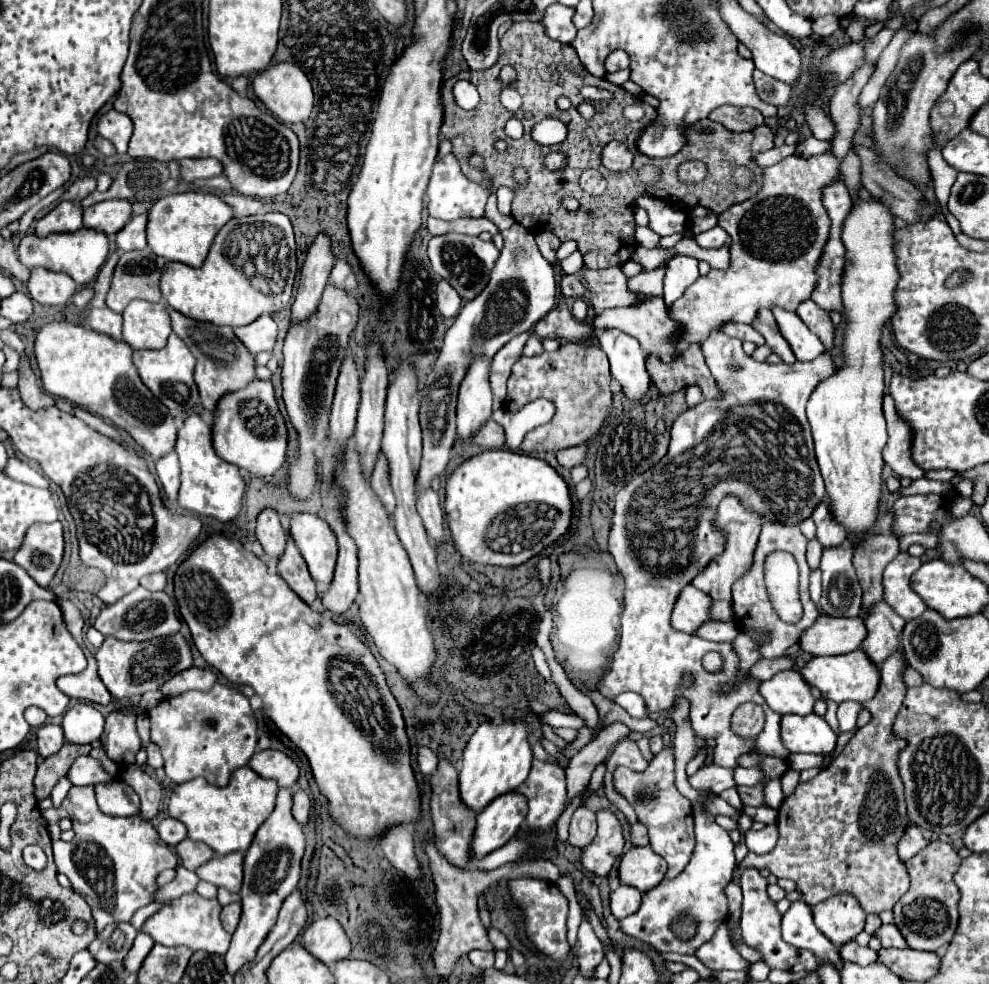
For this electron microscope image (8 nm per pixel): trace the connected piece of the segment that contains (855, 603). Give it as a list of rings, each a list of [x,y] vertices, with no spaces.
[[[849,541],[837,549],[823,551],[821,573],[821,611],[831,617],[857,617],[861,609],[861,587],[855,575],[853,549],[849,549]]]

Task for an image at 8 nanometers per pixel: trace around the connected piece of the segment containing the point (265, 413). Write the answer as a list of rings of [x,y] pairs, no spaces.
[[[253,379],[239,391],[225,393],[213,413],[213,449],[227,463],[249,471],[257,477],[273,475],[285,463],[287,427],[279,413],[271,381]]]

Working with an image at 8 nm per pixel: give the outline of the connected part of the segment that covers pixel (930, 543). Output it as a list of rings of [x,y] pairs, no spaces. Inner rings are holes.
[[[934,533],[928,534],[909,534],[901,537],[901,551],[905,551],[910,545],[918,543],[925,546],[927,549],[934,548],[938,544],[937,535]]]

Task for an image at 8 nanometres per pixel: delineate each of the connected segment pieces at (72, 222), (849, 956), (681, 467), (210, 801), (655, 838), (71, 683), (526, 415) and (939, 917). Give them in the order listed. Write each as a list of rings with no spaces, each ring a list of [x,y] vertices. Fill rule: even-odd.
[[[61,201],[53,211],[41,217],[35,225],[37,235],[61,233],[61,231],[77,231],[83,227],[83,207],[79,203]]]
[[[849,941],[849,945],[843,945],[843,947],[839,949],[839,953],[841,953],[841,959],[843,959],[843,961],[857,963],[857,965],[861,965],[861,967],[865,967],[865,965],[877,961],[877,953],[875,953],[873,949],[869,949],[869,947],[859,947],[855,941]]]
[[[713,331],[705,339],[701,349],[713,379],[723,391],[721,401],[701,401],[697,407],[683,411],[671,429],[669,453],[661,461],[661,465],[655,465],[655,469],[649,469],[649,473],[643,473],[641,477],[633,477],[633,481],[629,481],[629,485],[625,485],[615,497],[609,553],[613,555],[617,569],[625,579],[625,609],[621,617],[621,643],[613,657],[611,671],[605,673],[601,679],[599,691],[607,699],[613,699],[623,691],[635,691],[643,695],[649,711],[671,711],[677,697],[685,697],[689,701],[695,699],[695,707],[691,707],[695,735],[701,739],[715,739],[717,745],[713,749],[713,763],[719,767],[735,769],[739,765],[737,759],[751,749],[757,749],[765,755],[779,755],[785,759],[789,757],[779,737],[781,715],[769,709],[765,699],[759,695],[757,681],[745,679],[733,693],[719,695],[717,689],[723,683],[735,681],[737,654],[733,644],[707,641],[694,635],[679,633],[671,627],[671,611],[681,589],[687,587],[715,557],[725,551],[725,533],[715,525],[721,497],[733,495],[745,509],[781,525],[799,525],[803,519],[809,519],[815,507],[825,499],[825,487],[813,451],[811,429],[805,417],[805,405],[815,387],[837,371],[837,365],[827,353],[809,363],[759,363],[743,353],[739,339],[731,339],[721,331]],[[711,651],[719,652],[723,657],[723,667],[717,673],[707,671],[701,663],[703,655]],[[685,677],[693,677],[693,685],[683,689],[681,681]],[[745,701],[761,705],[767,717],[765,729],[761,731],[757,741],[741,739],[733,735],[729,727],[733,711]]]
[[[239,767],[239,769],[235,769],[231,773],[231,779],[229,779],[229,785],[227,787],[209,785],[203,777],[195,777],[191,781],[179,783],[173,789],[173,795],[169,797],[169,815],[173,819],[181,821],[187,827],[189,839],[201,841],[201,843],[209,845],[217,855],[227,855],[227,853],[233,853],[233,851],[245,853],[249,849],[249,845],[251,845],[251,841],[253,841],[255,831],[259,829],[259,825],[273,813],[277,793],[279,793],[279,787],[277,787],[275,781],[269,781],[269,779],[259,777],[249,767]]]
[[[671,743],[655,755],[655,759],[643,773],[635,773],[625,767],[619,767],[615,771],[615,787],[627,797],[627,801],[635,807],[639,821],[645,823],[645,827],[649,829],[651,849],[667,861],[669,867],[667,877],[677,877],[687,867],[695,847],[691,803],[675,789],[673,767],[675,767],[675,747]]]
[[[87,653],[87,659],[89,659],[89,665],[87,665],[85,671],[81,671],[77,675],[59,677],[57,687],[65,695],[69,695],[71,699],[83,699],[83,701],[89,701],[89,703],[107,705],[111,701],[111,695],[97,675],[97,663],[95,663],[93,653]]]
[[[535,399],[531,403],[527,403],[521,411],[517,413],[511,413],[507,409],[499,409],[493,413],[493,419],[505,429],[505,437],[507,437],[507,447],[517,451],[523,437],[539,427],[539,425],[545,425],[547,421],[551,421],[555,413],[555,407],[551,401],[547,399]]]
[[[935,839],[905,865],[911,877],[911,887],[893,907],[895,925],[905,935],[909,947],[919,951],[937,951],[941,945],[947,945],[951,941],[957,929],[959,893],[953,883],[953,873],[959,869],[961,857],[949,843]]]

